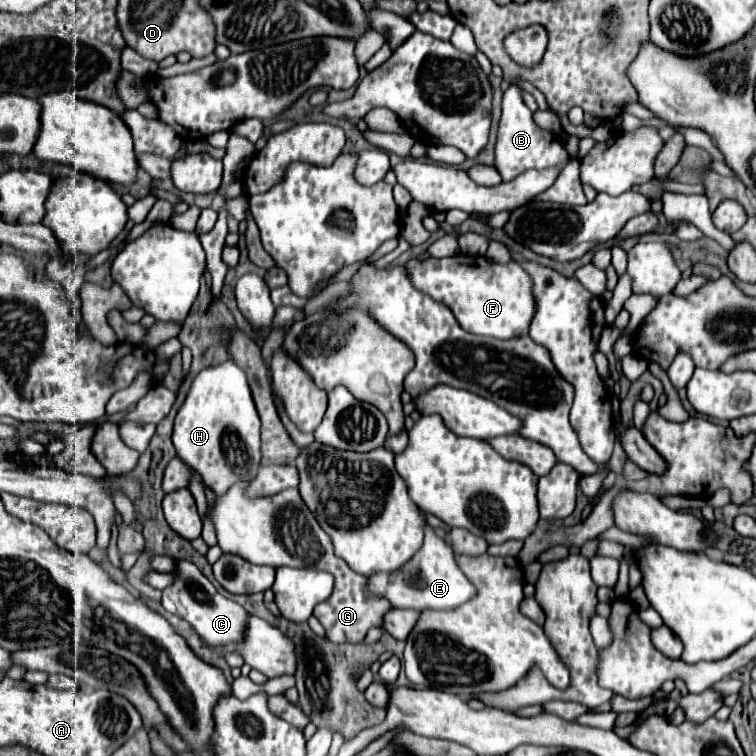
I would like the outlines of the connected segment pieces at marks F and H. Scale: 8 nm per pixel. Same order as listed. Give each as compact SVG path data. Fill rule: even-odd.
M452 255L444 259L410 259L406 263L410 281L418 291L430 295L434 301L444 303L468 333L510 339L528 333L534 317L534 293L530 275L516 263L498 265L486 257Z
M228 359L222 365L208 367L198 373L184 405L180 407L176 415L172 443L174 443L178 457L186 461L204 479L204 485L210 487L216 495L224 495L236 483L250 483L256 479L258 469L260 469L260 457L262 457L260 453L260 417L256 413L246 375L234 361Z

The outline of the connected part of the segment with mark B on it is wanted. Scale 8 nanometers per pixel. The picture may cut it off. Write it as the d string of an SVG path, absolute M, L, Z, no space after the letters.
M510 85L502 97L502 117L498 123L496 145L494 145L494 165L502 175L502 181L512 181L526 169L544 169L552 165L560 165L568 159L566 149L560 139L550 131L540 129L532 121L532 111L522 101L522 91L516 85Z

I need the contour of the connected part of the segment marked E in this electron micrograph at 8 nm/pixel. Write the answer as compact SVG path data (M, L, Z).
M426 525L424 527L424 545L420 547L418 555L414 555L414 559L410 559L410 563L404 563L394 573L368 575L366 595L384 597L394 607L410 607L410 609L422 611L422 609L454 609L454 607L466 603L470 597L474 597L476 589L466 579L466 575L458 569L452 547L446 545L446 541L440 539L432 527Z

